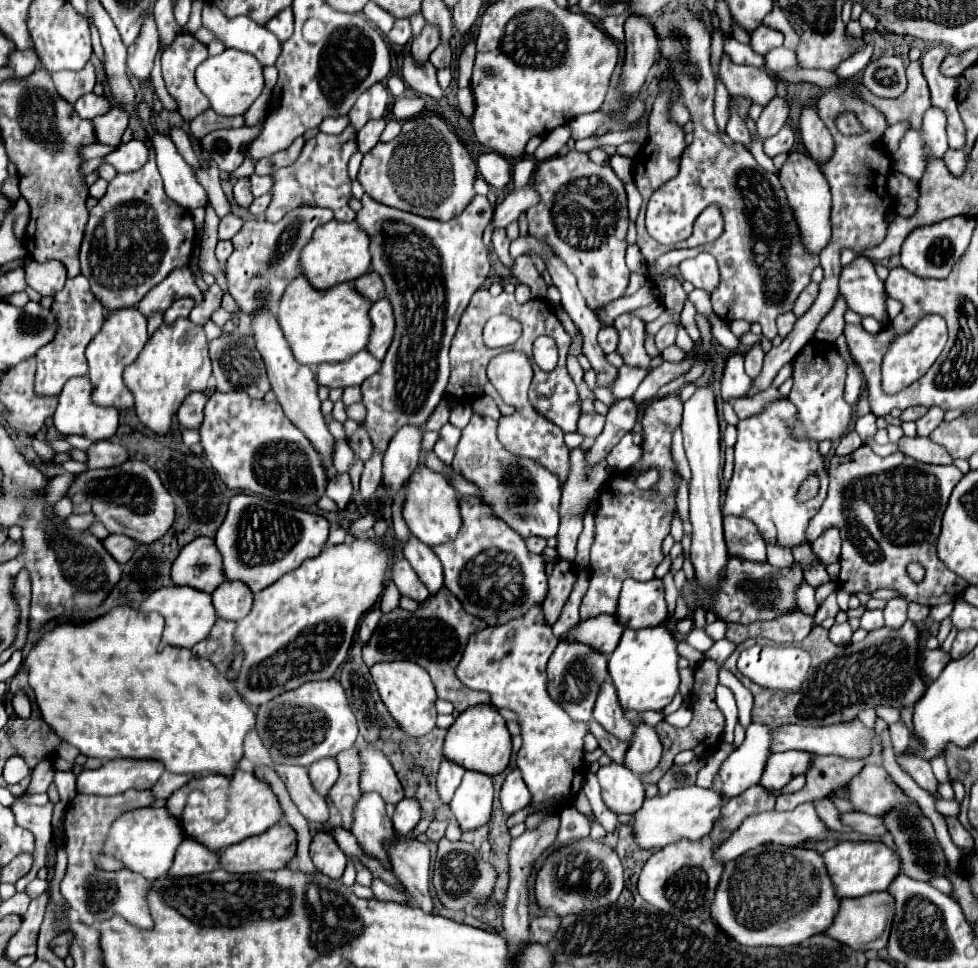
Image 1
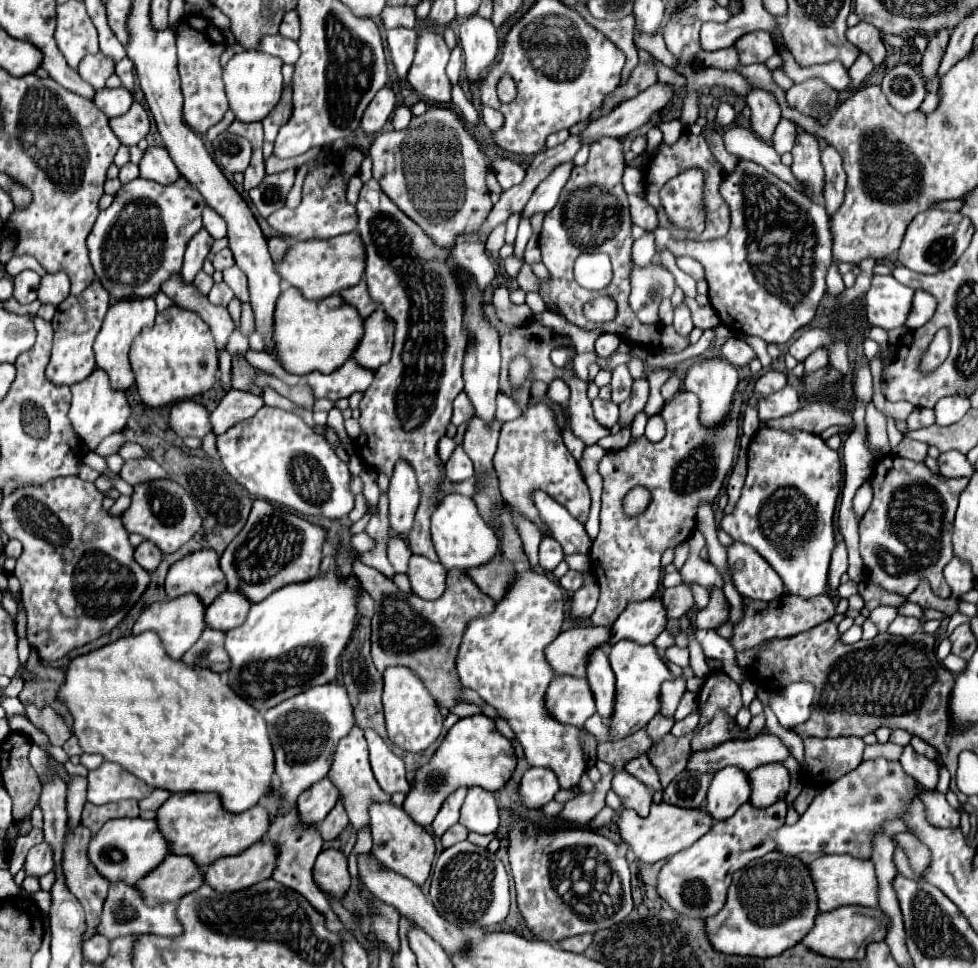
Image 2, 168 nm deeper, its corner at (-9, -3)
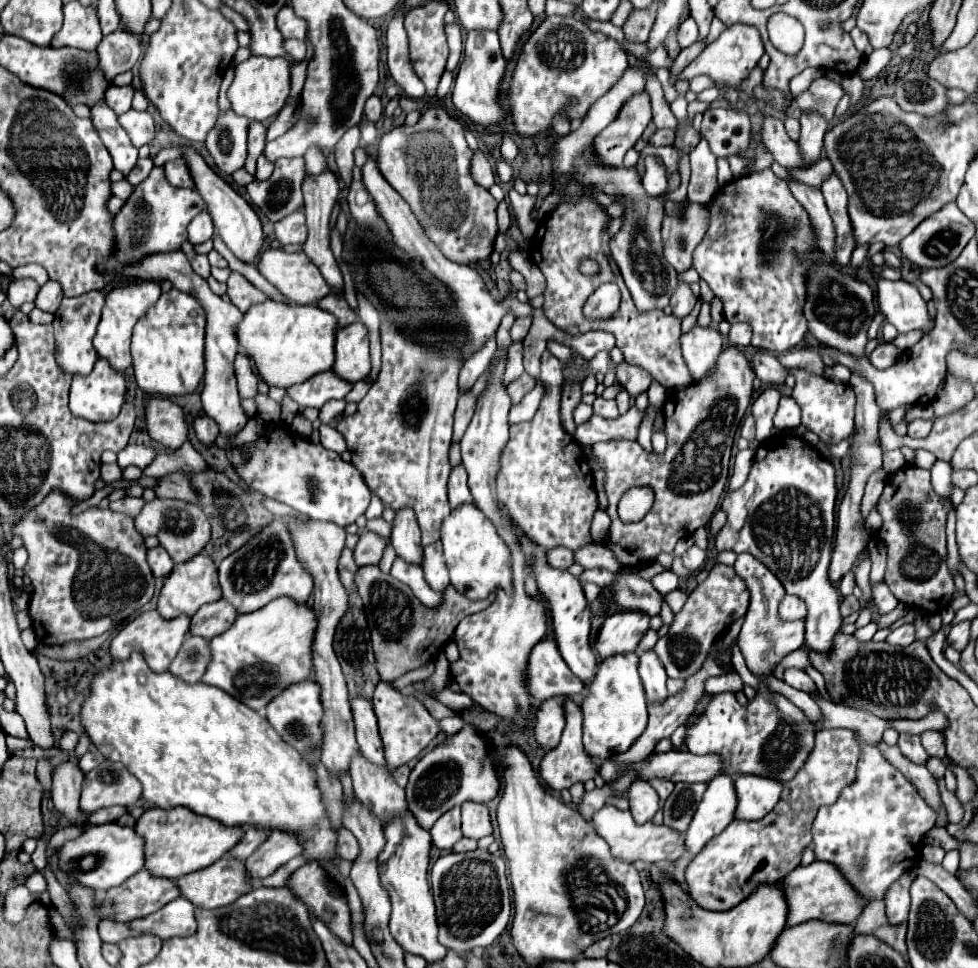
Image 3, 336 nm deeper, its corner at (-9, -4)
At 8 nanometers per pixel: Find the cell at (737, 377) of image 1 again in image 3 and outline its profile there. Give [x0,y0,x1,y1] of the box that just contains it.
[774,397,800,429]

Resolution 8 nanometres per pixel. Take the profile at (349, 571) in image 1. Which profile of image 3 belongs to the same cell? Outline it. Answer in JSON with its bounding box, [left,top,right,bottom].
[200,597,314,711]

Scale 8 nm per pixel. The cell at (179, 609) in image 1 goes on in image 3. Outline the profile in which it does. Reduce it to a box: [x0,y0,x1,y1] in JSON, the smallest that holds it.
[110,611,190,673]

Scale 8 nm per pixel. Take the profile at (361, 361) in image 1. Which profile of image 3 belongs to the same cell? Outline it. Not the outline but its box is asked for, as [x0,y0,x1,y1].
[286,371,352,409]

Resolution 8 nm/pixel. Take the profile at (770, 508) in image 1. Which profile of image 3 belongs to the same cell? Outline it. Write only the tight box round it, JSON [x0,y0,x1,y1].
[716,437,842,655]

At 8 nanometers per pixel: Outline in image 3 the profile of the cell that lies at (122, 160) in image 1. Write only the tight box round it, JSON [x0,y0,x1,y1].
[164,159,194,189]

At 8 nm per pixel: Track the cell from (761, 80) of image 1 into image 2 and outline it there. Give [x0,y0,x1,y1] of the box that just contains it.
[746,90,782,140]

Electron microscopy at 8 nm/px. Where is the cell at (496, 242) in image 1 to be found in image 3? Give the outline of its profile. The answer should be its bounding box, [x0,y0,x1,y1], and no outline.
[498,201,510,233]

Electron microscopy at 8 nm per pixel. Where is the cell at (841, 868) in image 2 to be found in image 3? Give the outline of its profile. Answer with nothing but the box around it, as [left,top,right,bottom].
[782,861,868,929]

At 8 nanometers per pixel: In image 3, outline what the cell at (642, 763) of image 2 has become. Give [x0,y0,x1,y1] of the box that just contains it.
[648,779,674,801]

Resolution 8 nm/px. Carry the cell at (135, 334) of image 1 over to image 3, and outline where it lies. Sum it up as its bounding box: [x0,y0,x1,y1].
[94,281,160,371]

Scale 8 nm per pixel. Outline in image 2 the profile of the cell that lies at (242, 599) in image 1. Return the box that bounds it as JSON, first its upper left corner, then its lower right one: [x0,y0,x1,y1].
[206,592,250,630]

